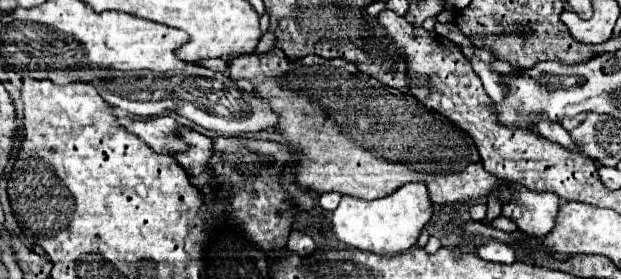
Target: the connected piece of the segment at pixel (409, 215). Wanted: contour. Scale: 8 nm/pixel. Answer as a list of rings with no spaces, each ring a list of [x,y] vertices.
[[[410,182],[400,186],[396,192],[376,200],[342,196],[342,202],[332,212],[330,230],[340,242],[356,250],[368,250],[376,254],[400,254],[416,244],[418,234],[422,232],[430,216],[432,216],[432,202],[428,198],[426,184]]]

